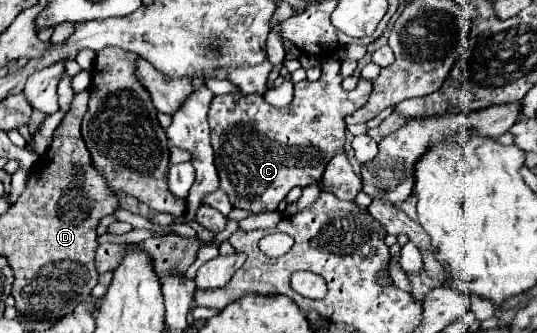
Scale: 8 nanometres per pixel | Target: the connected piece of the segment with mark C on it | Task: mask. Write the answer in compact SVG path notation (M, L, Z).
M321 60L321 78L315 82L303 80L295 84L295 98L289 110L273 108L261 94L223 94L215 96L209 104L209 126L211 142L215 150L215 166L221 178L221 190L225 190L235 208L251 210L253 214L261 210L275 210L277 204L287 196L293 186L309 186L319 182L327 162L337 154L345 144L345 116L357 112L369 98L373 90L371 80L359 80L353 92L343 90L341 86L341 62L339 60Z

